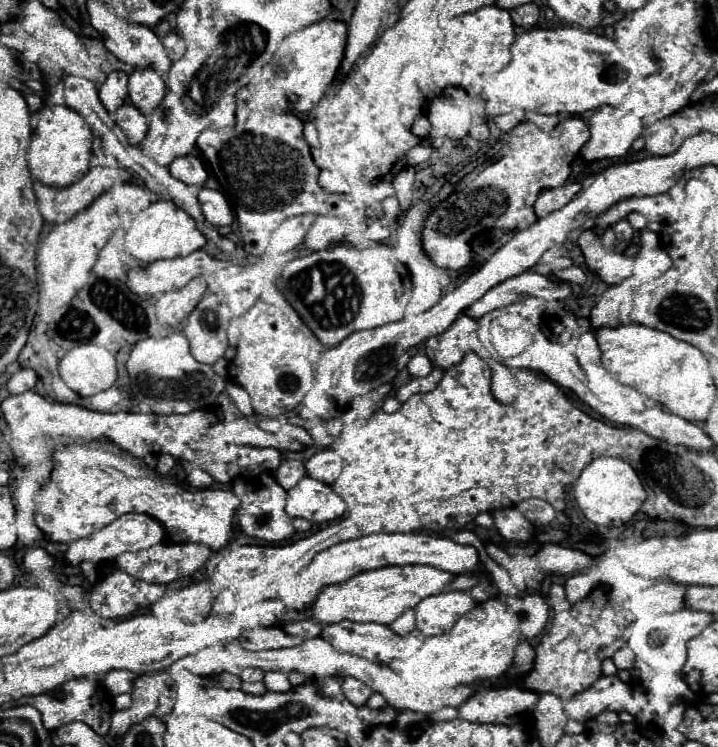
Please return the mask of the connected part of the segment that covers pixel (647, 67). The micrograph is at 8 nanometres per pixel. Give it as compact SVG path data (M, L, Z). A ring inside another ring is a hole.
M559 26L551 30L529 28L517 36L515 44L511 46L511 54L513 58L509 66L501 70L499 74L495 74L485 84L483 96L487 100L501 100L509 106L517 106L523 110L535 110L541 114L559 114L559 112L581 114L581 112L595 110L605 104L615 106L623 100L623 96L627 94L627 90L631 88L635 80L657 72L657 62L647 50L635 48L635 50L629 50L629 54L623 54L613 40L595 34L595 32L589 32L589 30L575 28L575 26Z

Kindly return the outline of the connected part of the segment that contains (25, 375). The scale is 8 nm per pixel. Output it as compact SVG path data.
M21 368L15 374L11 374L9 382L7 382L7 390L11 394L21 394L27 390L33 390L37 382L37 374L31 368Z

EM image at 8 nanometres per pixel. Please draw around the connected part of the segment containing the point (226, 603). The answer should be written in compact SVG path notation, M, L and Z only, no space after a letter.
M221 590L217 596L215 596L215 602L213 602L213 614L217 616L229 616L235 608L235 596L233 592L229 590Z

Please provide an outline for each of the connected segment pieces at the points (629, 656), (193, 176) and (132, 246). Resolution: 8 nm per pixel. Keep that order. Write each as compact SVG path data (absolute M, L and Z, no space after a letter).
M621 648L621 650L615 652L613 662L615 662L615 666L617 666L619 670L623 670L623 668L631 668L633 662L635 662L635 654L633 654L629 648Z
M191 154L177 158L169 166L169 172L173 174L173 178L177 178L185 184L205 184L205 180L207 180L207 172L205 172L201 160Z
M157 200L145 210L137 212L135 218L131 220L131 226L125 236L125 250L137 258L139 262L155 262L161 258L177 258L177 256L187 256L207 244L207 238L197 230L195 220L175 206L173 200Z

